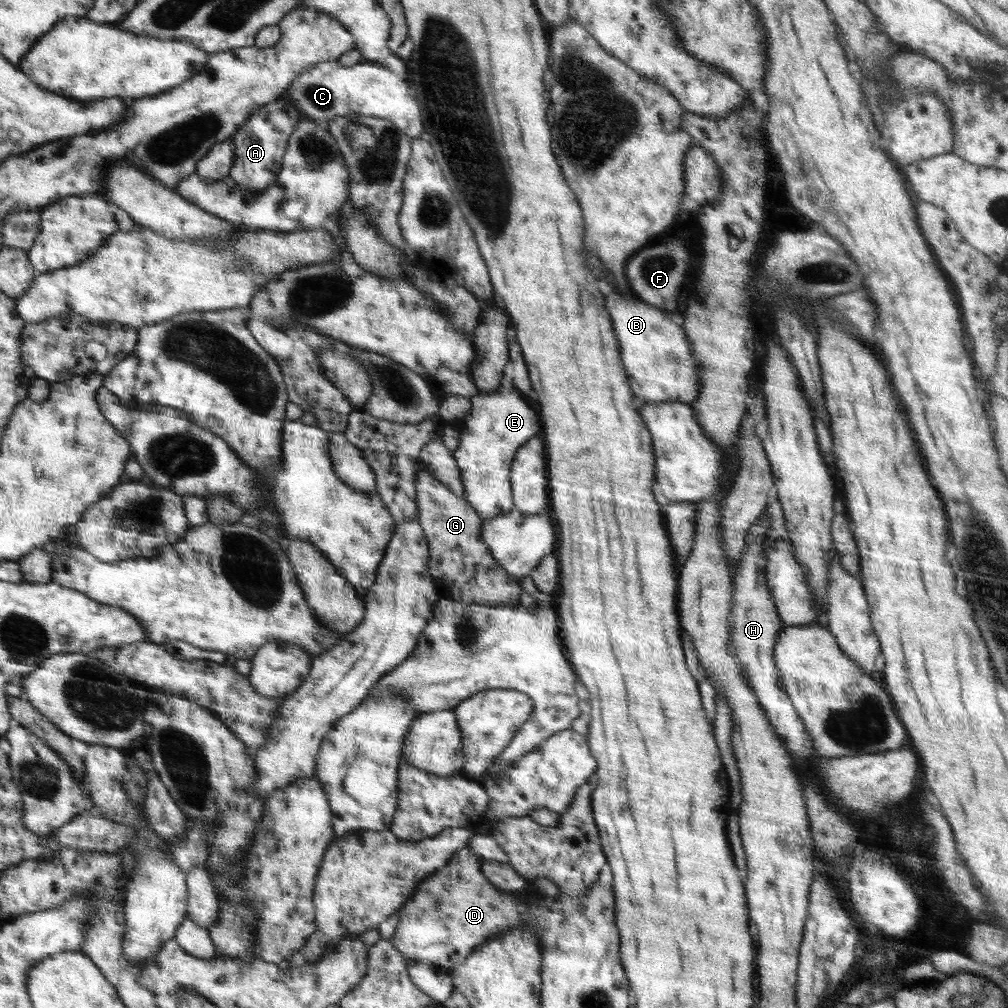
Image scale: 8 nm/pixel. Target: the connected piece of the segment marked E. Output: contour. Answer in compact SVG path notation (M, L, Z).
M503 384L496 392L480 393L471 398L471 409L463 419L466 428L460 433L458 448L454 450L453 457L459 468L464 491L465 501L480 515L480 518L488 520L499 514L506 514L515 508L511 494L510 465L516 451L529 439L542 435L542 419L538 411L532 408L530 399L524 397L514 387Z

